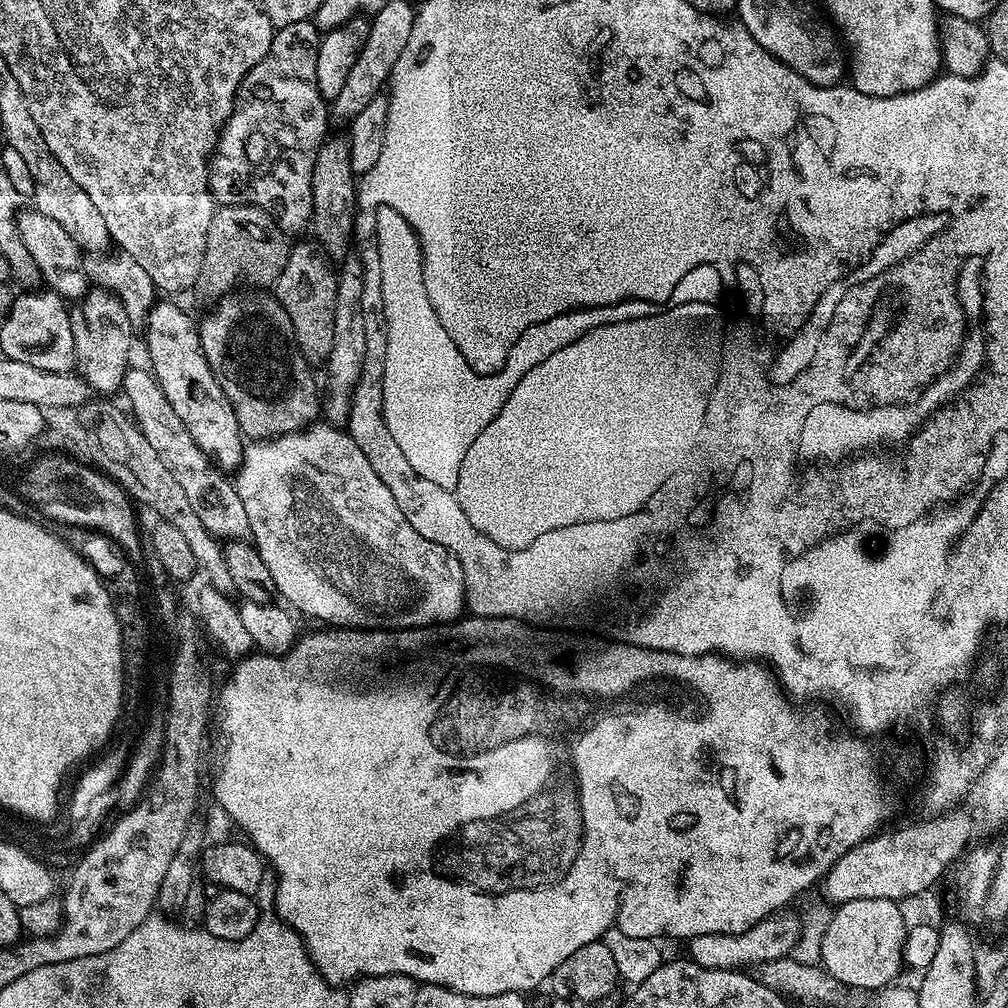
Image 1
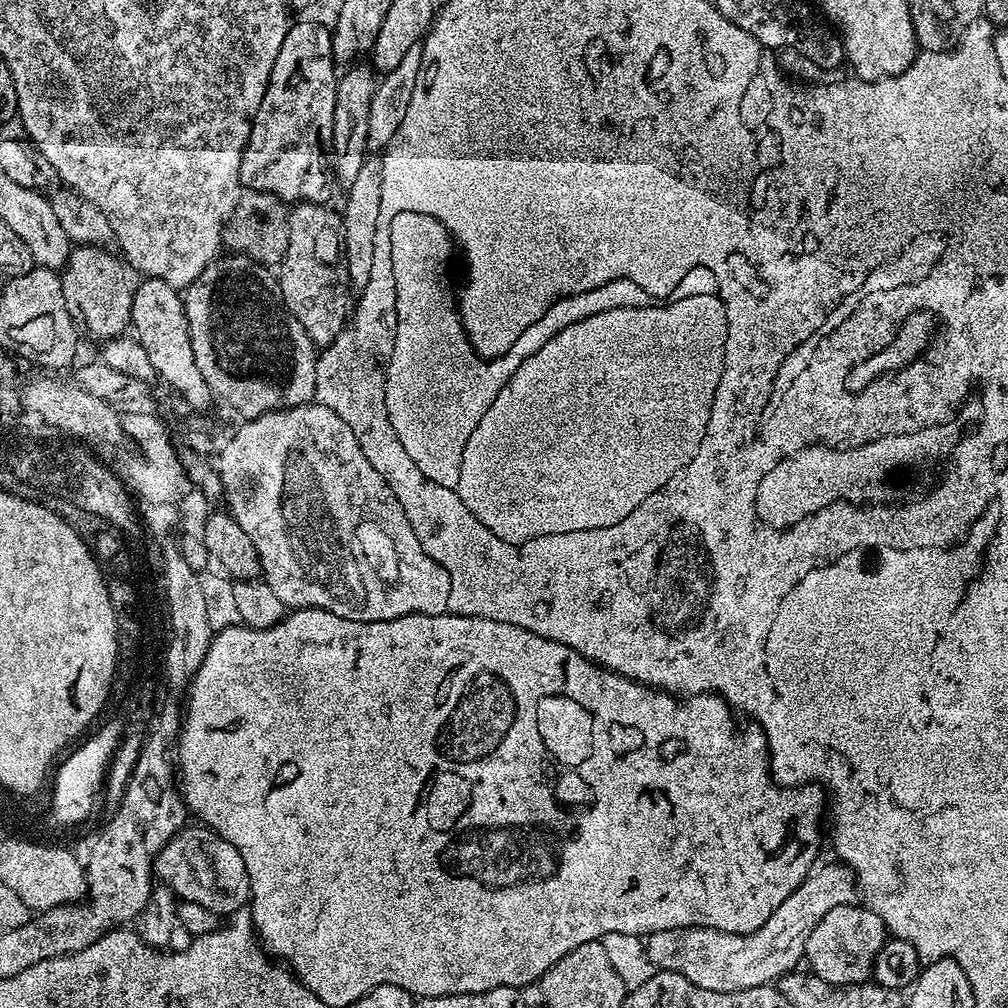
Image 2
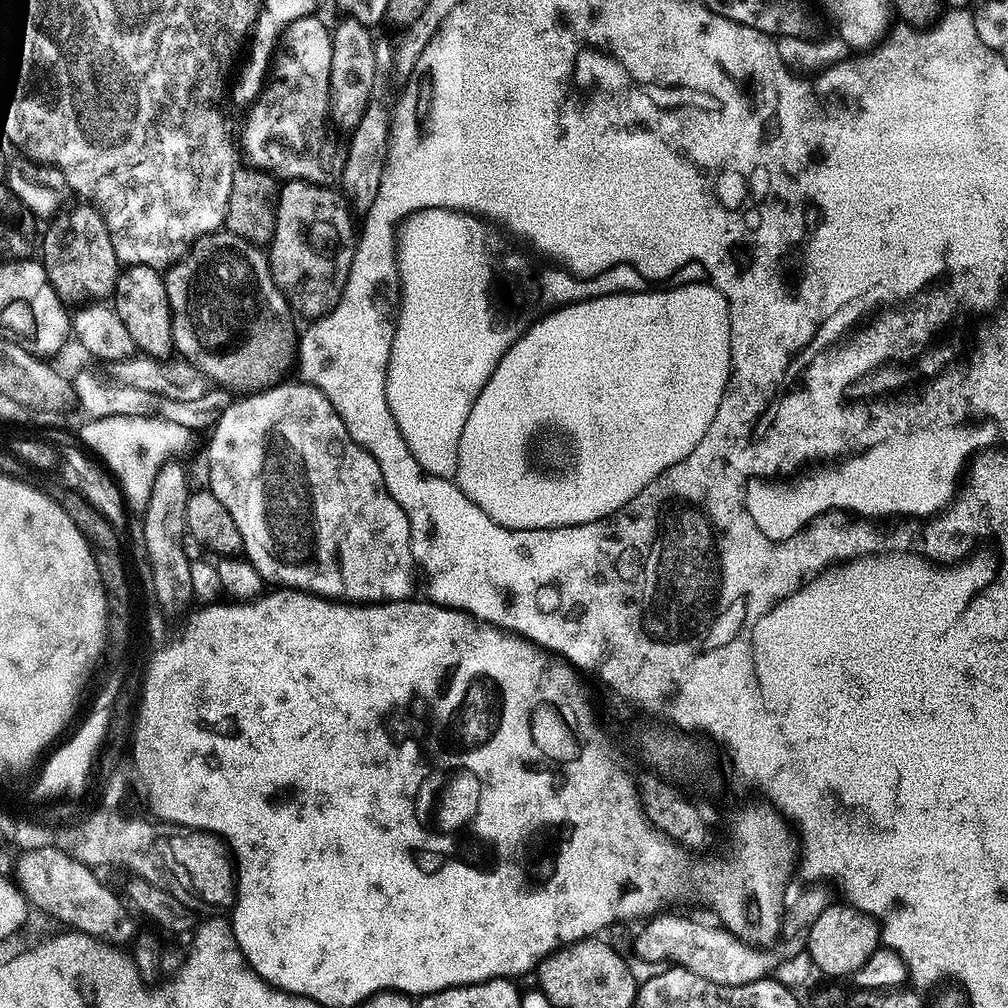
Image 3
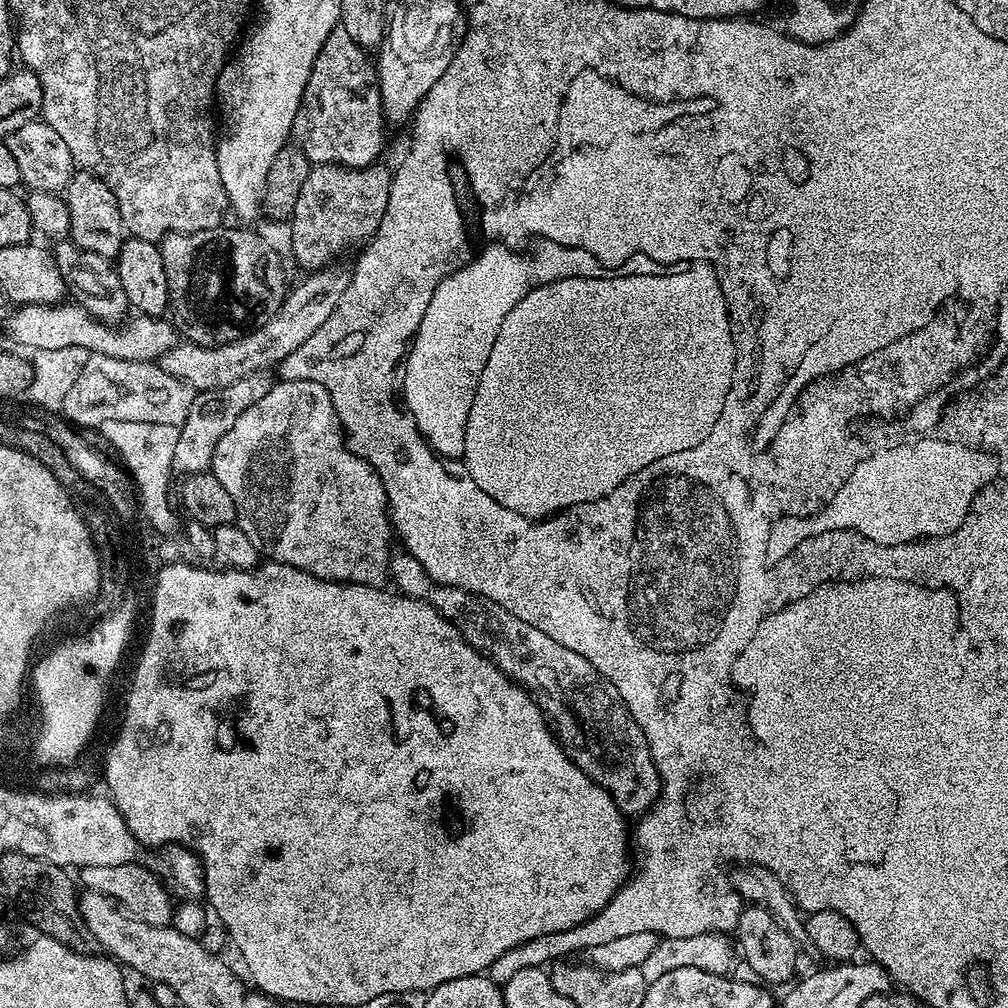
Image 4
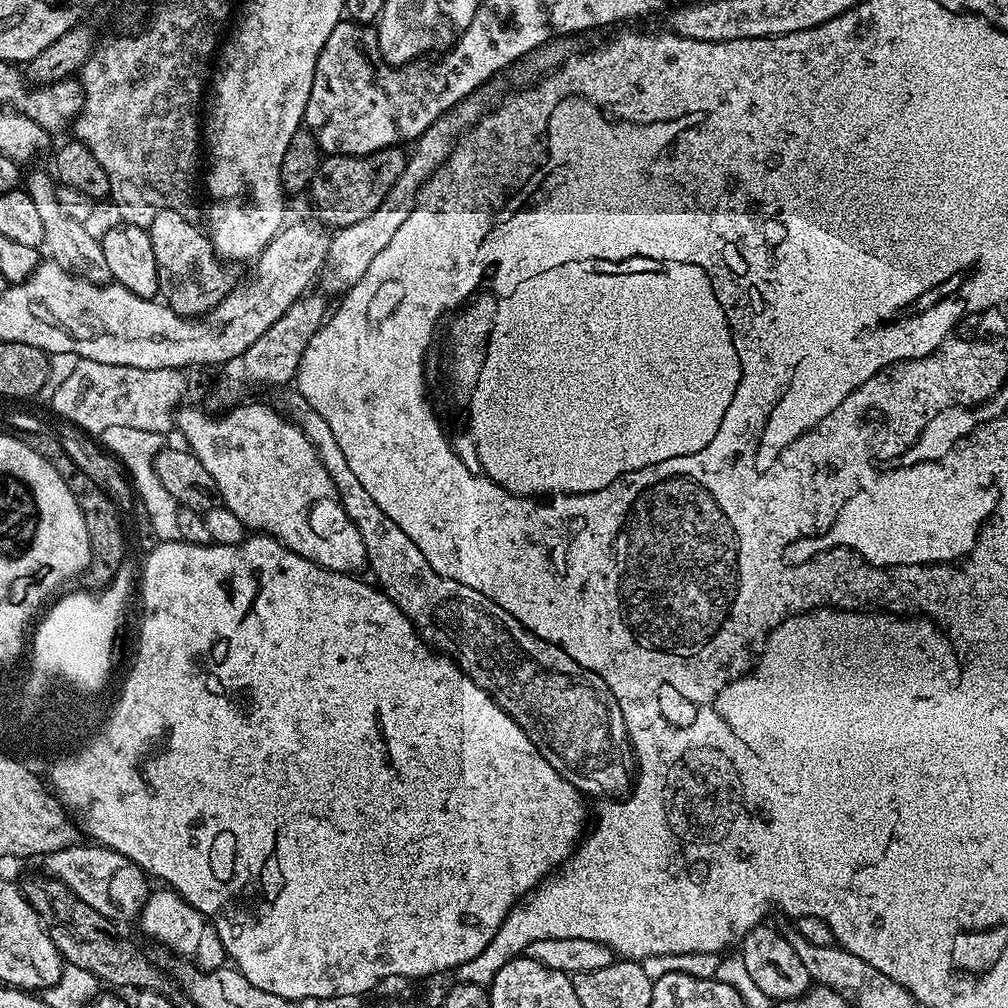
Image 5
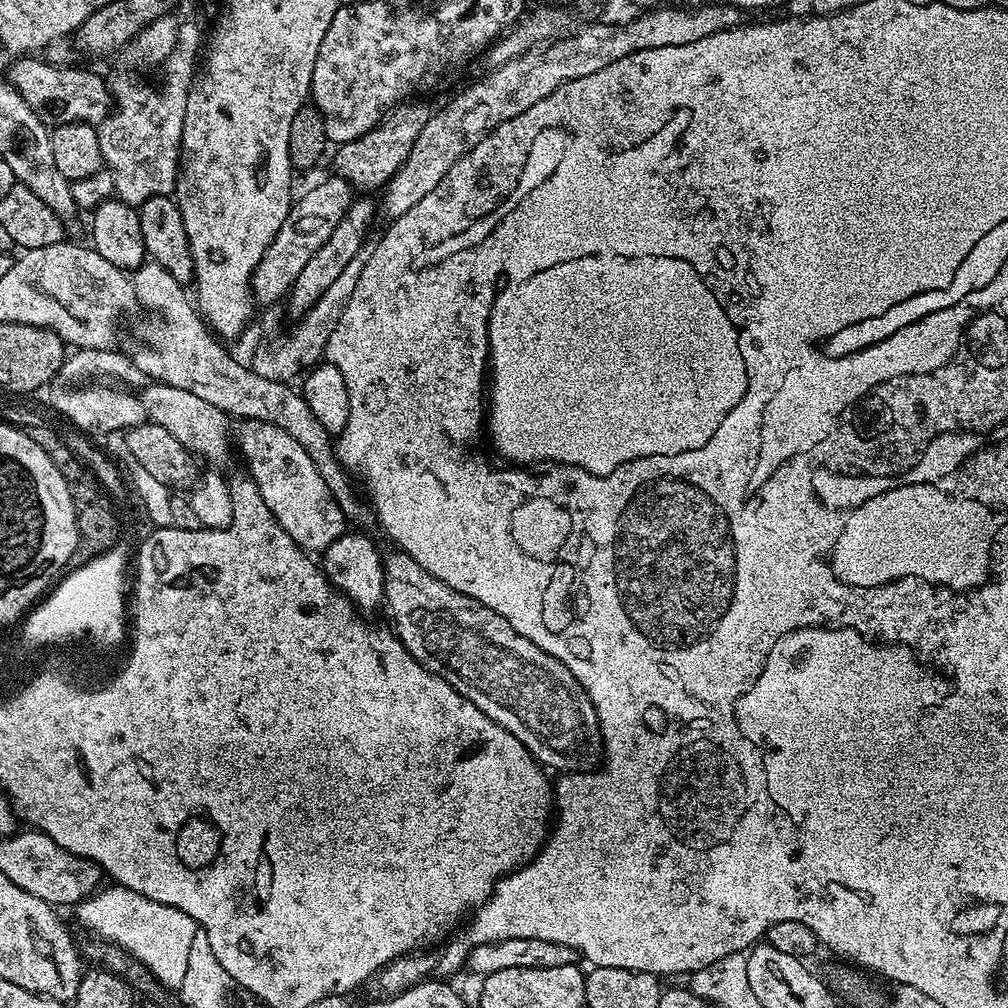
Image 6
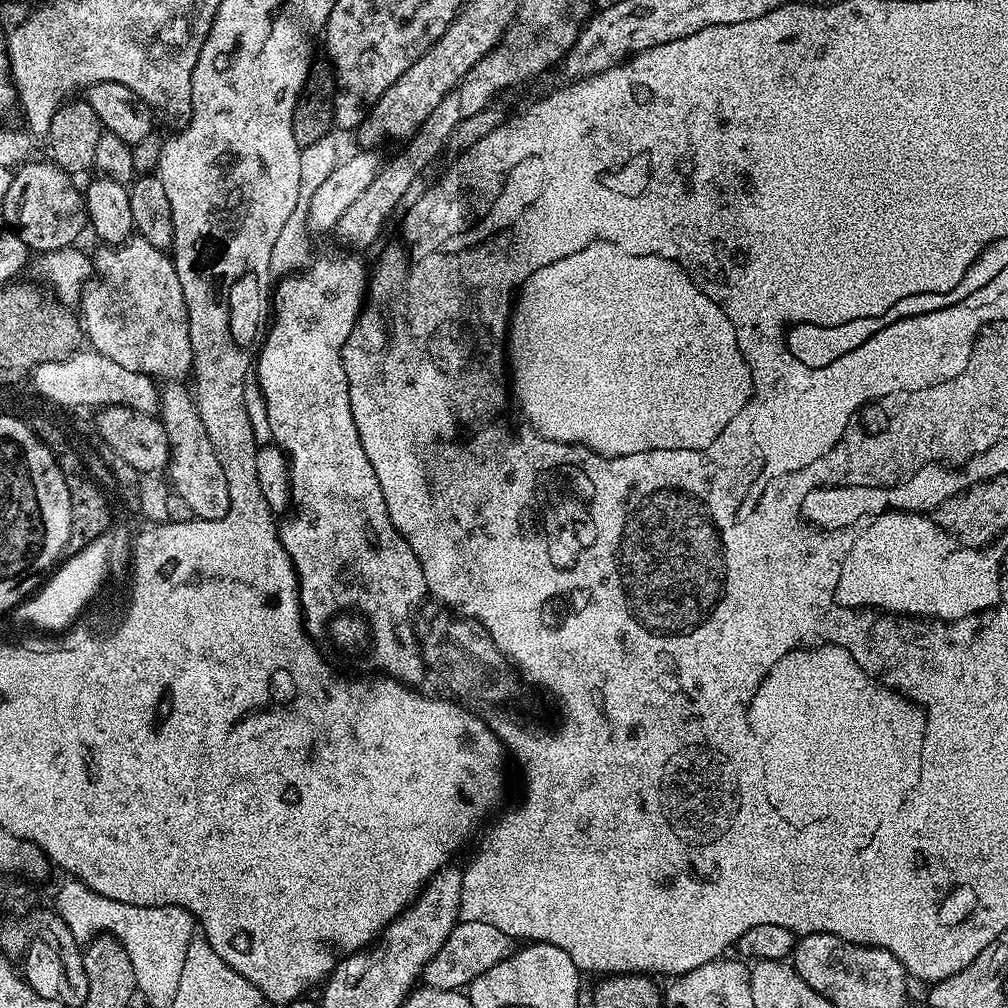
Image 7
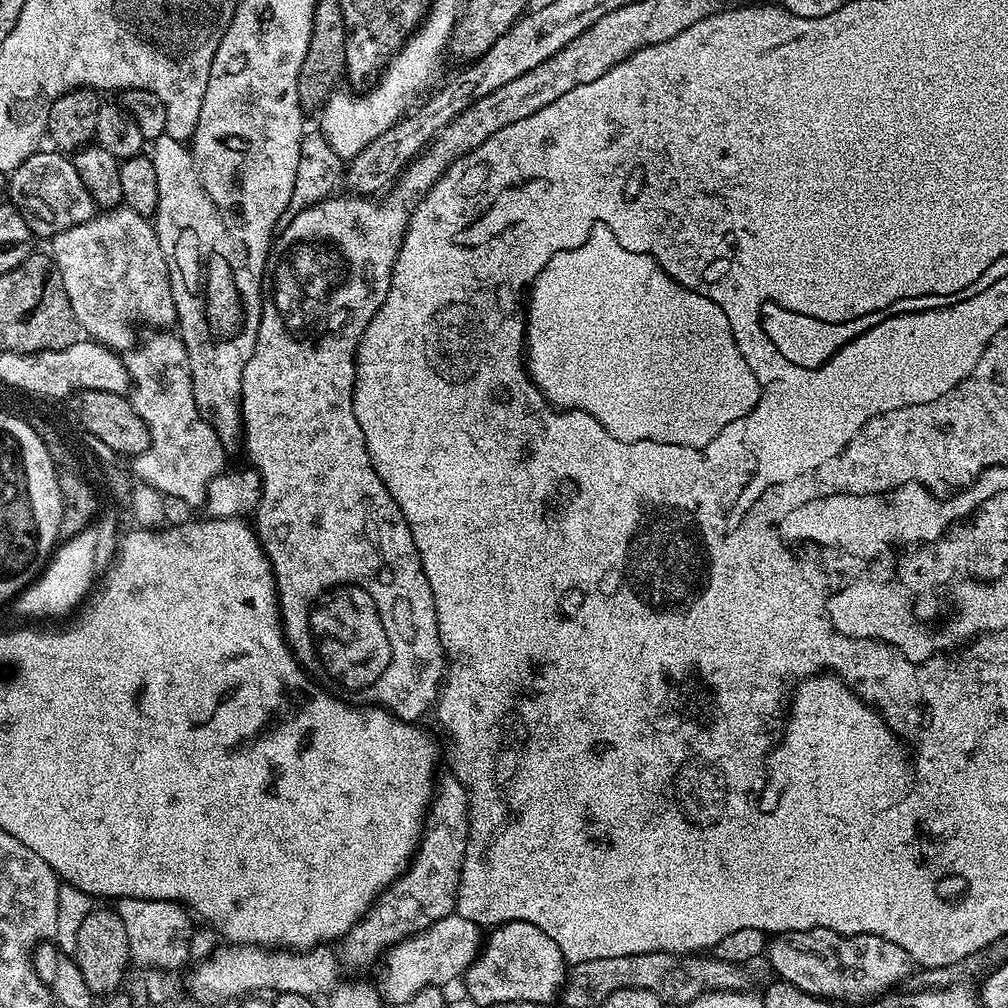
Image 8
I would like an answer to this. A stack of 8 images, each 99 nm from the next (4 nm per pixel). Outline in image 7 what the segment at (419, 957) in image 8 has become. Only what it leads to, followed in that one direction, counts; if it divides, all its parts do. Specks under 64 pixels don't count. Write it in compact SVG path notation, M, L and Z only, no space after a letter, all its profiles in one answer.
M460 920L454 930L450 930L450 938L442 942L442 948L434 958L424 968L422 977L423 983L429 988L438 990L457 990L467 989L478 974L486 974L490 966L498 966L514 950L513 937L502 934L502 930L497 930L495 926L486 926L486 922L466 922Z

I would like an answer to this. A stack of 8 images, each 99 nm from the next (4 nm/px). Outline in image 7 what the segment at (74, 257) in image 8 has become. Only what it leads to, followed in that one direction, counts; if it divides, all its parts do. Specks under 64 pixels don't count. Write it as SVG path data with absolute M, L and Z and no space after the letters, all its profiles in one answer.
M135 234L122 244L97 249L94 279L85 287L78 305L91 351L126 366L126 370L162 376L166 382L187 377L192 370L188 311L171 255Z

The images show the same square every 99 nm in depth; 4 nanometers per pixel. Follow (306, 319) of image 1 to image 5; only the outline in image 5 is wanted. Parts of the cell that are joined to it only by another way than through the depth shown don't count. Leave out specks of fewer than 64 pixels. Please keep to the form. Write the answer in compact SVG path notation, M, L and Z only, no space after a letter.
M400 146L383 148L365 156L329 156L321 159L315 178L312 179L310 197L316 207L315 215L333 229L344 228L347 224L362 222L366 214L374 214L382 204L382 198L390 192L390 186L398 182L406 159L405 149Z

